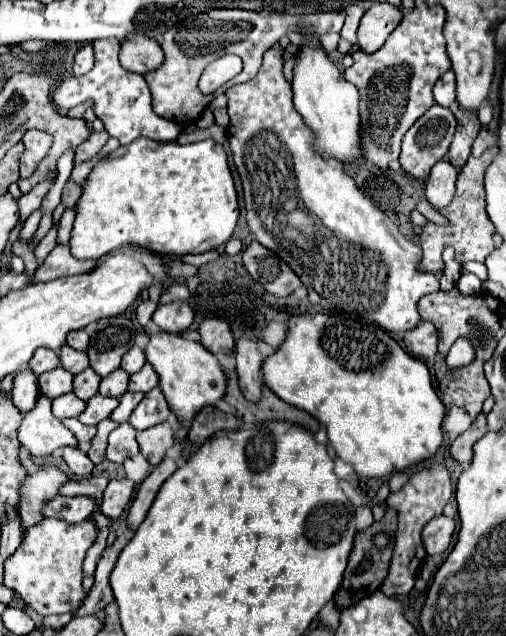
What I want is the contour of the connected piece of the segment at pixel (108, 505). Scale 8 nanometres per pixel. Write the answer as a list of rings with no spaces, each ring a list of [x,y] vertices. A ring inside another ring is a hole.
[[[116,478],[108,482],[108,488],[104,490],[104,498],[100,504],[100,512],[108,518],[120,518],[128,502],[132,500],[134,494],[134,482],[128,478]]]

